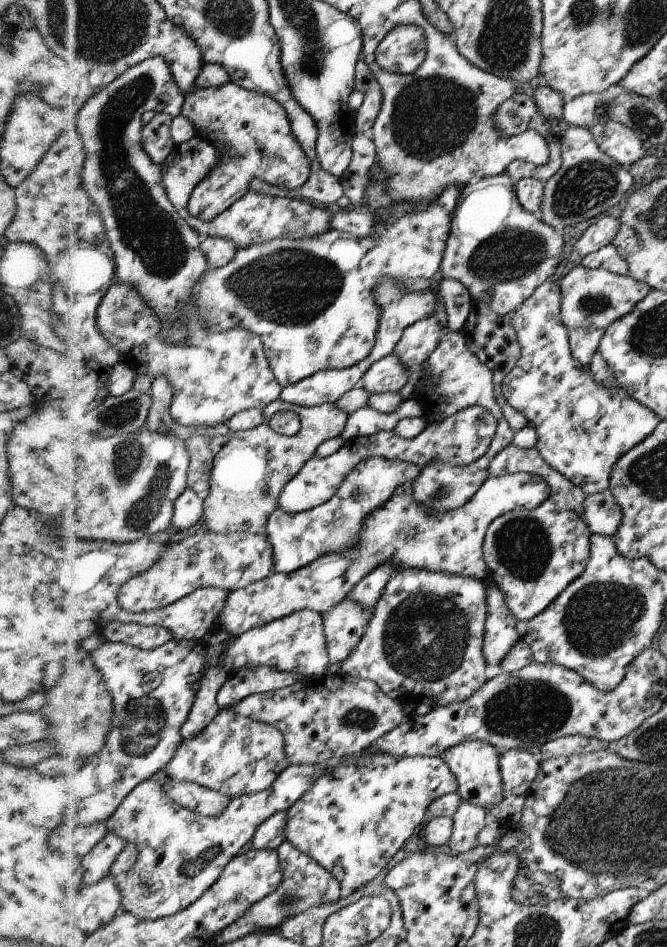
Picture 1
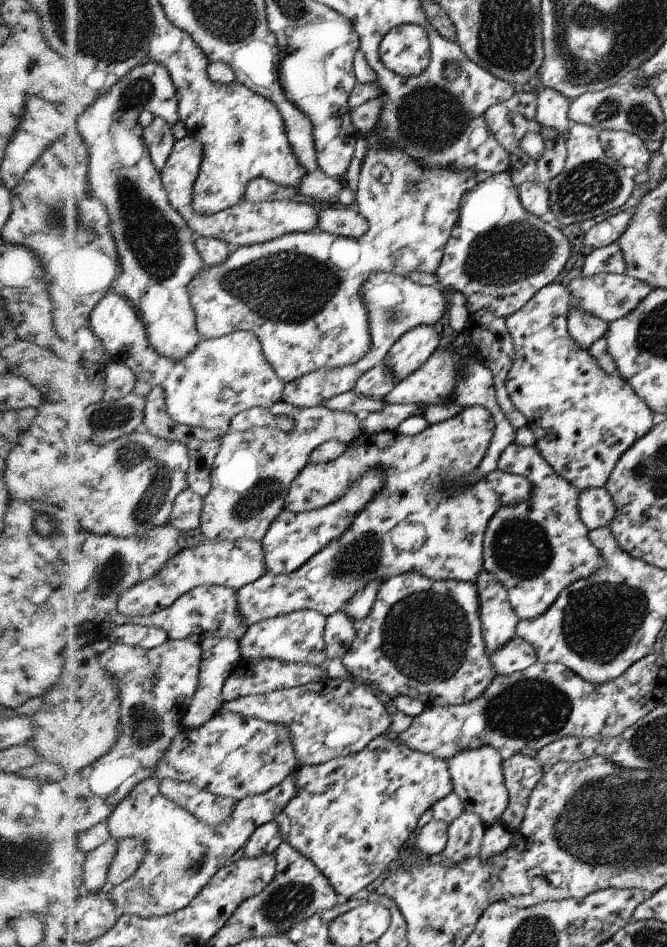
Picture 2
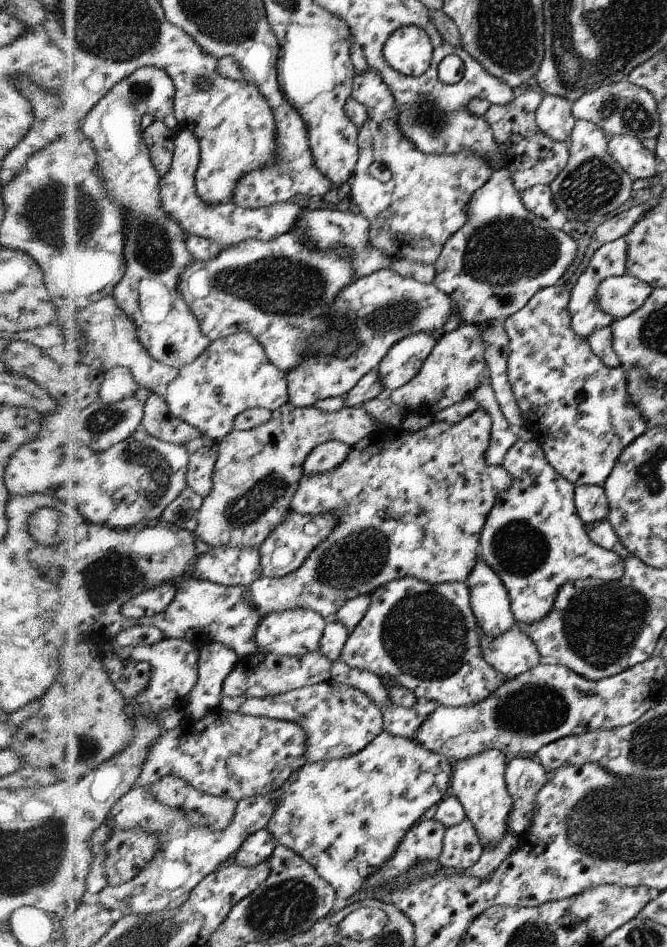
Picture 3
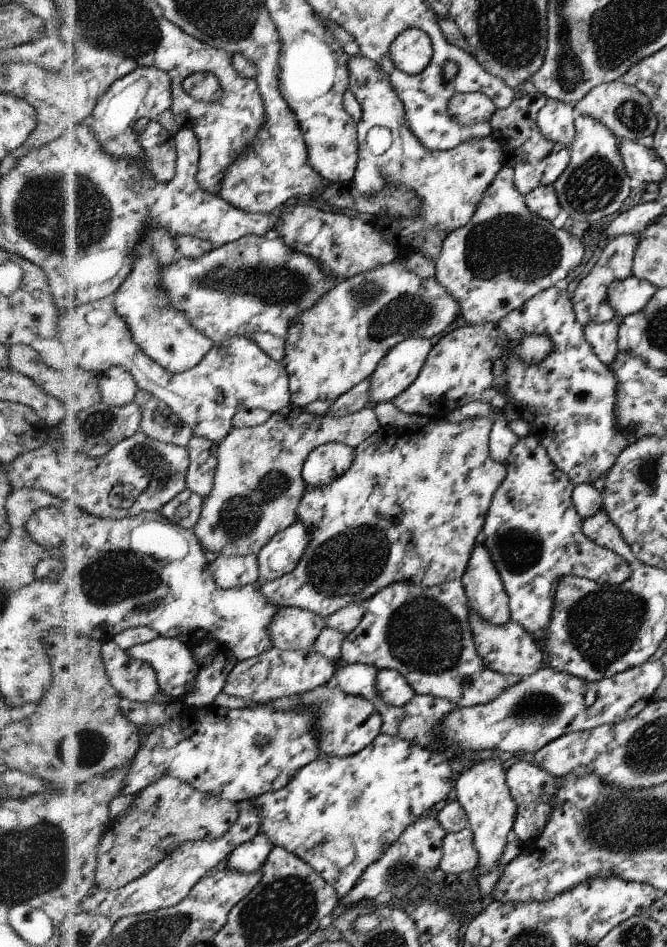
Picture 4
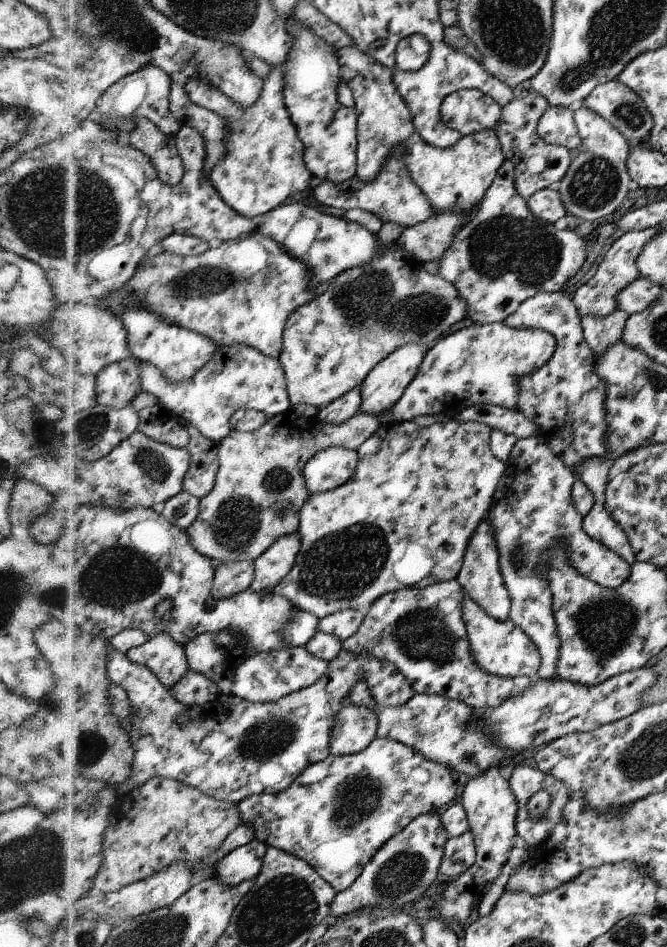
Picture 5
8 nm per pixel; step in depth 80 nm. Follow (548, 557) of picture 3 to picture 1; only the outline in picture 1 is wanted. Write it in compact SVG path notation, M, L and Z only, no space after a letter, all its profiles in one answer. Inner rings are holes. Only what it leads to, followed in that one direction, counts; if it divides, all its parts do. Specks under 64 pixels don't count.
M509 443L500 450L488 466L489 478L495 475L511 473L529 473L542 478L550 490L548 497L538 507L515 509L500 514L488 525L483 540L483 559L487 568L487 577L501 591L505 604L517 622L529 620L539 614L563 589L585 570L590 549L591 532L583 518L583 502L586 494L578 486L572 485L559 471L553 470L541 458L535 447L522 449Z

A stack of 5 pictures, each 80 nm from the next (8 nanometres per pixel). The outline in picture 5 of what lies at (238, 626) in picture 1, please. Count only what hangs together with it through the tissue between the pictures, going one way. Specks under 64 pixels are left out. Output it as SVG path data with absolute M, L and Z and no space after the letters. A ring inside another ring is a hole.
M447 420L417 427L411 434L403 436L397 432L393 436L385 436L387 428L392 424L380 424L380 428L372 434L356 453L356 467L353 474L337 488L322 493L312 494L300 512L301 550L296 558L296 565L291 572L276 586L274 594L283 595L297 609L313 613L319 620L330 614L345 609L366 612L366 610L381 596L393 593L405 587L425 588L441 581L454 579L463 564L463 556L469 545L469 540L488 514L495 500L495 490L499 487L500 478L504 476L505 465L492 453L491 428L475 421Z

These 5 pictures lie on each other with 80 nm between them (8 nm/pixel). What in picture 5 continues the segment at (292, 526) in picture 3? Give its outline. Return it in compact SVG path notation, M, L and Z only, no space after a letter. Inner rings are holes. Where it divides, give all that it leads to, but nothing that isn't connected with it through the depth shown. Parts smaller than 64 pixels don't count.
M299 531L277 539L275 544L255 561L256 576L250 588L260 595L274 594L276 586L296 565L301 545Z

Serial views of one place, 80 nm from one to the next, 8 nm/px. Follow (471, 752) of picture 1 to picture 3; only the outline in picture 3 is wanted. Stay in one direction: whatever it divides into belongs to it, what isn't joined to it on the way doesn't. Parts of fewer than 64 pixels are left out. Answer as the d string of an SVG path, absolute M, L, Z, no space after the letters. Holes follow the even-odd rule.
M495 749L481 751L476 755L454 763L451 794L463 807L466 819L472 823L482 850L492 847L508 832L508 816L511 813L512 797L503 782L503 756Z

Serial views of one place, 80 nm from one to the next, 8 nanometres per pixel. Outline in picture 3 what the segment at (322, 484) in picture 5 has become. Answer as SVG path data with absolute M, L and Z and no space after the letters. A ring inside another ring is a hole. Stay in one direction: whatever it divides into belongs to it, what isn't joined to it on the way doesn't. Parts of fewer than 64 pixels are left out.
M327 441L317 445L304 464L305 475L318 475L339 466L347 456L350 447L339 441Z

